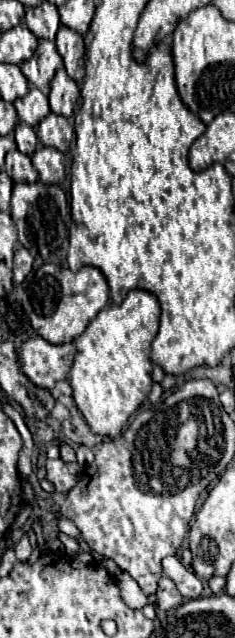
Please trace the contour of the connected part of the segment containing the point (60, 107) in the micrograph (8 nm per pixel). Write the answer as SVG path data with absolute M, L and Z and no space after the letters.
M60 69L50 83L50 111L56 115L72 117L78 97L78 85L66 75L64 69Z

